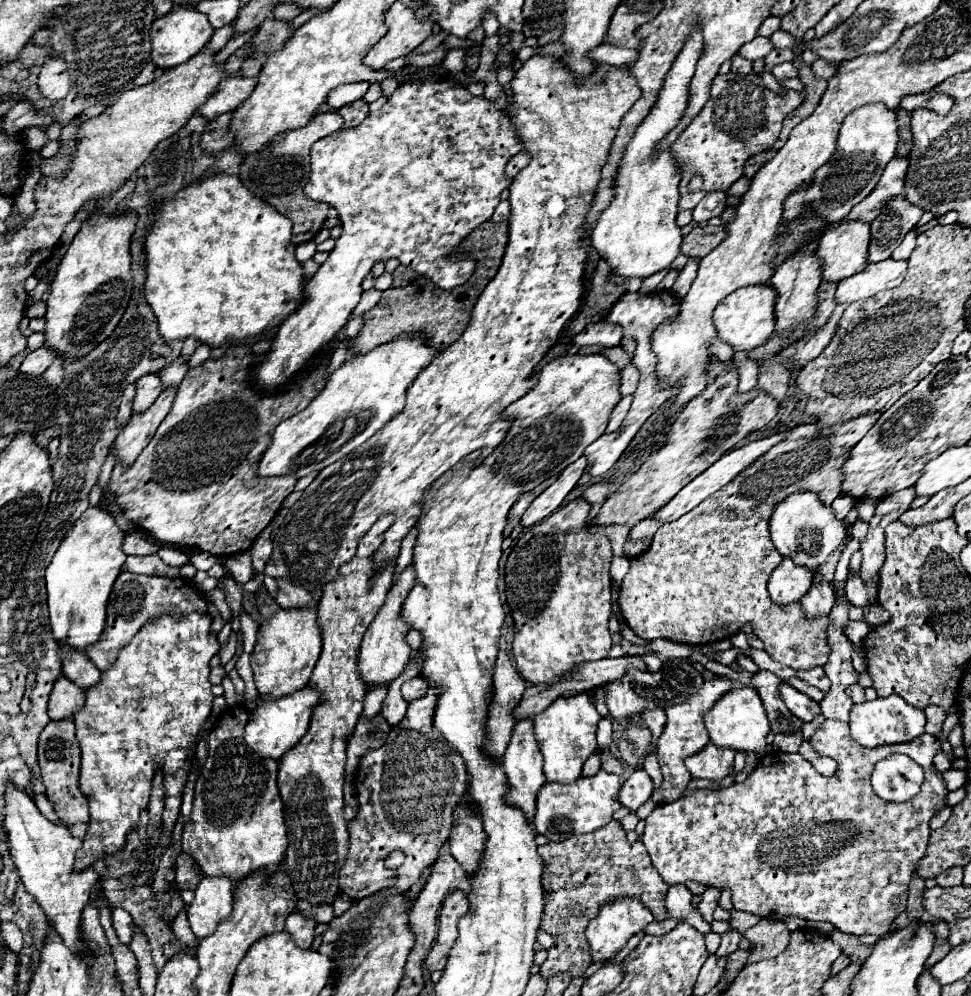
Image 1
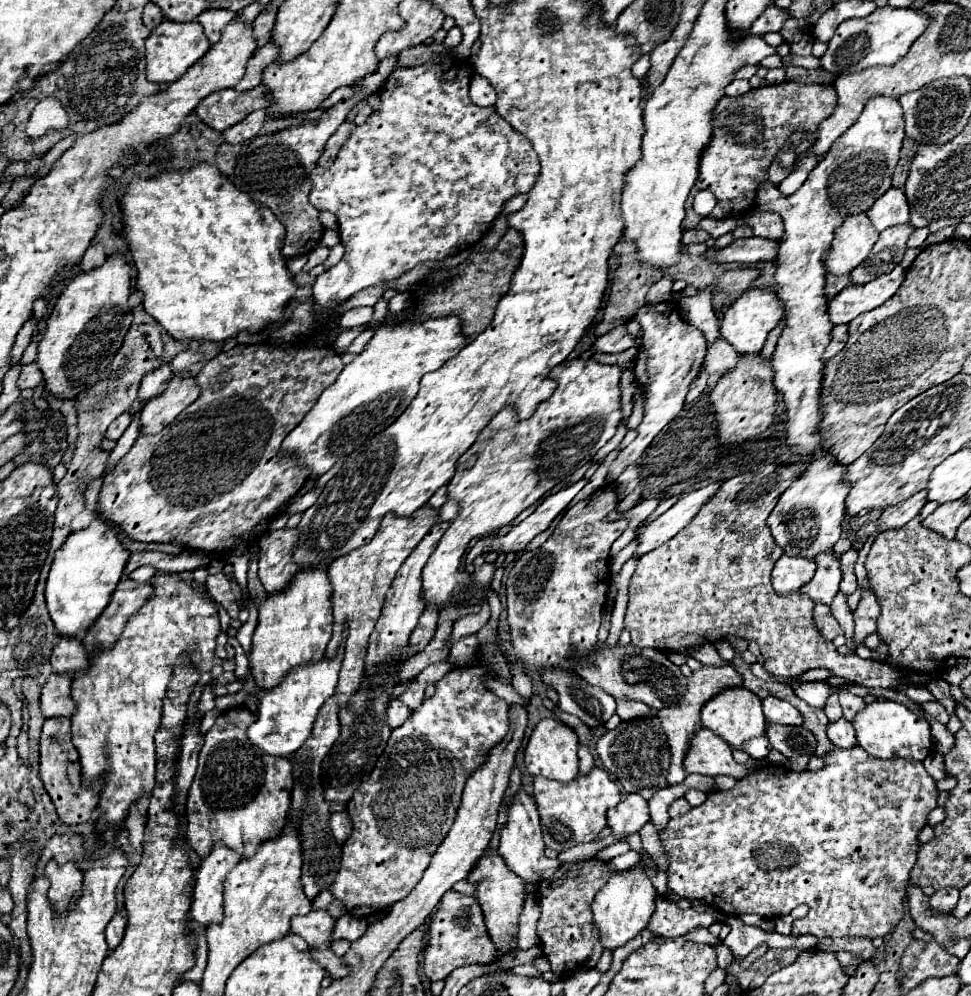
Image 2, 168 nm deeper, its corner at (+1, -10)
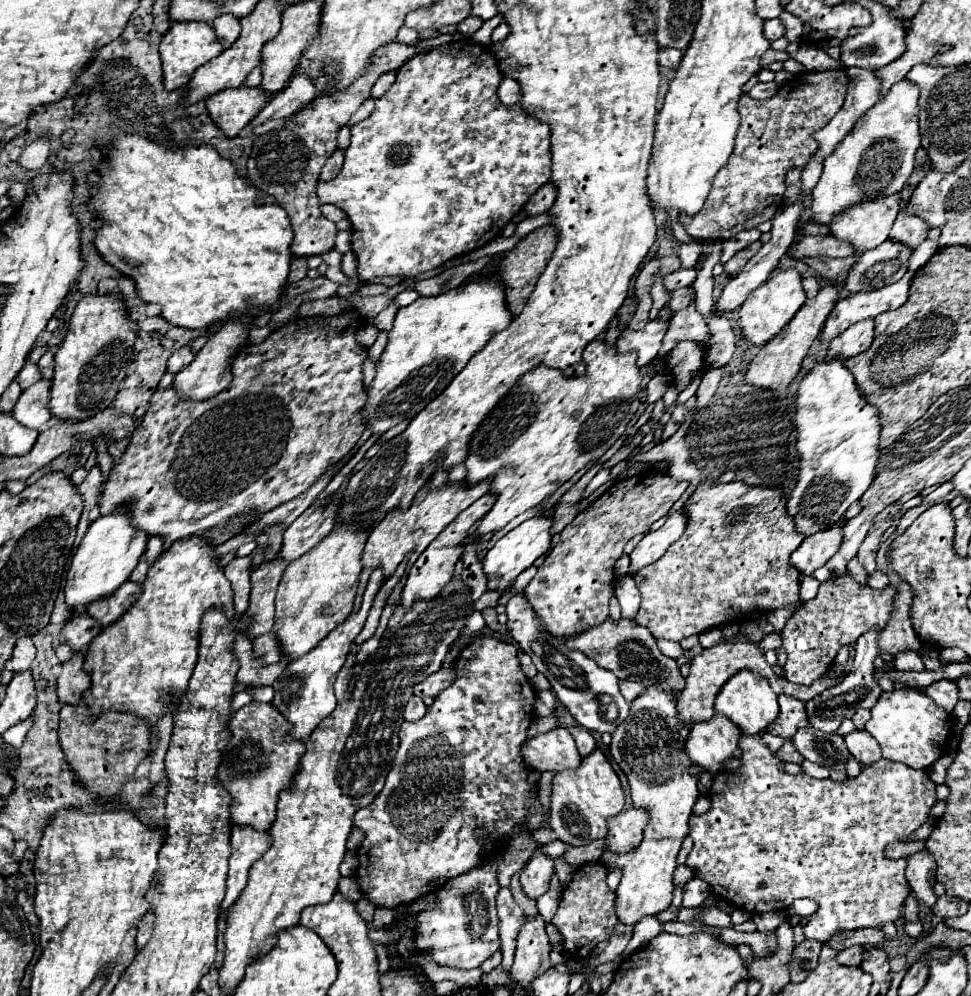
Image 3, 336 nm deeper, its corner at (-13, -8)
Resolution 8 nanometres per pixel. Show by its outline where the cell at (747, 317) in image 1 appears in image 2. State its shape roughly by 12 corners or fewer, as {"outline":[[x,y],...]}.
{"outline":[[752,288],[724,310],[722,338],[758,354],[782,318],[772,288]]}

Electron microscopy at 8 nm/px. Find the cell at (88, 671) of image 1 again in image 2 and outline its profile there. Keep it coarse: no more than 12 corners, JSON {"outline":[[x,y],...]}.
{"outline":[[60,638],[50,664],[56,674],[88,670],[80,638]]}

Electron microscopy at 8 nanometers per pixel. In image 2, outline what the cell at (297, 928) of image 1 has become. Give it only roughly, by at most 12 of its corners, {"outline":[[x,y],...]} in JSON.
{"outline":[[326,910],[292,918],[292,932],[332,978],[348,970],[328,948],[334,918]]}

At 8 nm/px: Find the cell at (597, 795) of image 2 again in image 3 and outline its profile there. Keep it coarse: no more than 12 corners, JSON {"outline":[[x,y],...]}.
{"outline":[[596,748],[552,780],[550,826],[572,846],[604,838],[624,790]]}

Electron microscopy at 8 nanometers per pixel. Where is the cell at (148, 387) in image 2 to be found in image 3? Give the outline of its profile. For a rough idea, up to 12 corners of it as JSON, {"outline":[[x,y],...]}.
{"outline":[[190,346],[178,348],[168,360],[168,372],[180,372],[194,360]]}

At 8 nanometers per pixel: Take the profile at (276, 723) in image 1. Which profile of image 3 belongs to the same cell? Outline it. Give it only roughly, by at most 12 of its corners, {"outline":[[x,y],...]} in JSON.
{"outline":[[386,582],[272,684],[274,706],[306,740],[336,708],[334,678]]}

